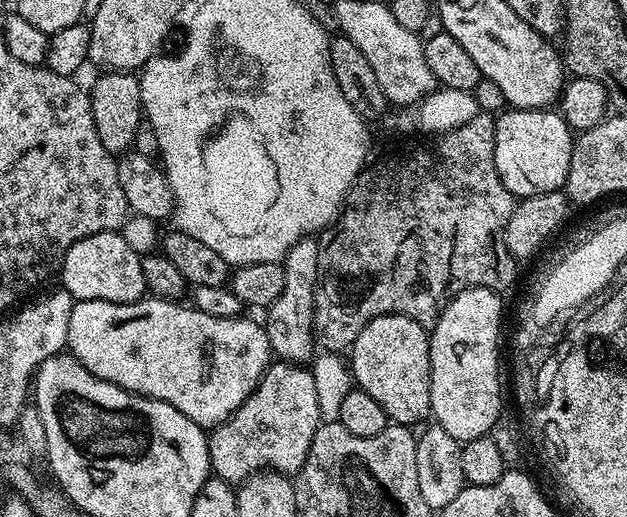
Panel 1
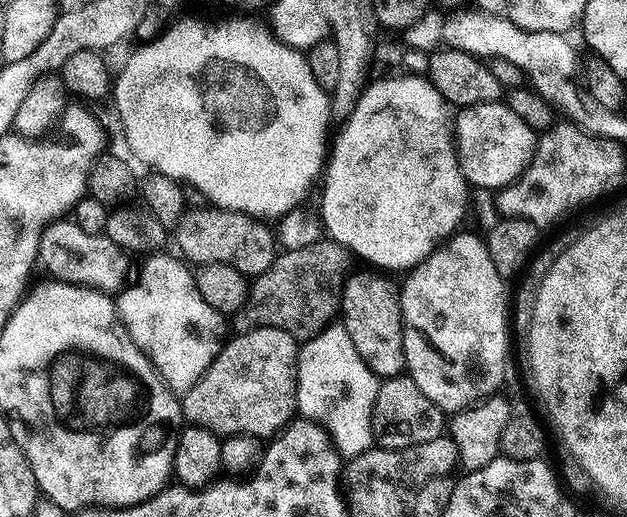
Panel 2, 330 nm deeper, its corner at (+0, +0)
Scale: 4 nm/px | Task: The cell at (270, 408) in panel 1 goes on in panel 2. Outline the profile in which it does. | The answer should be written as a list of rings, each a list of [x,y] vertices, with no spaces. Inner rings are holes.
[[[252,328],[232,337],[210,362],[206,374],[182,396],[182,416],[189,425],[210,430],[218,437],[259,436],[271,438],[293,419],[296,412],[296,358],[298,342],[286,330]]]

